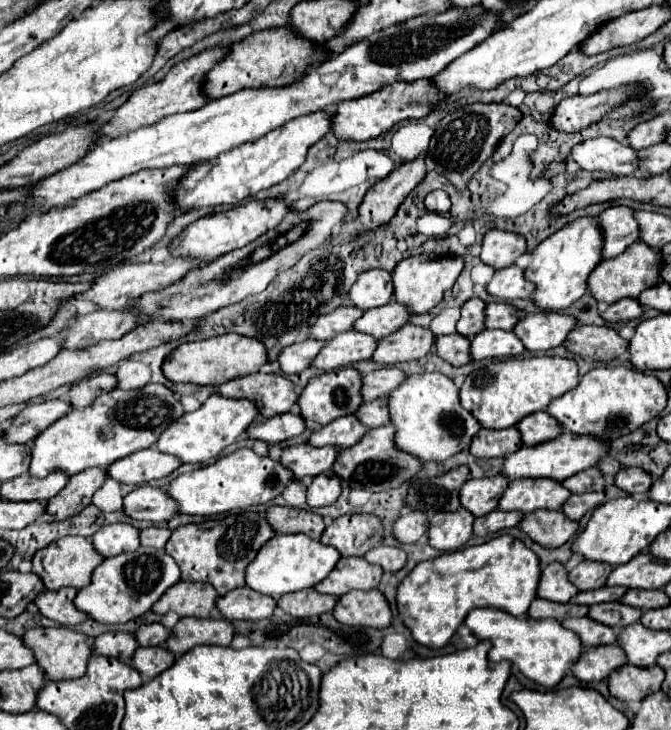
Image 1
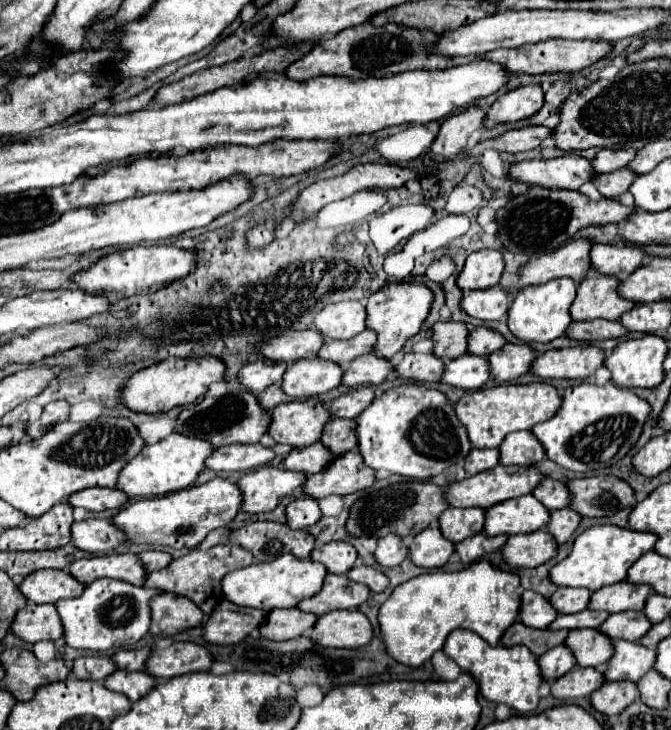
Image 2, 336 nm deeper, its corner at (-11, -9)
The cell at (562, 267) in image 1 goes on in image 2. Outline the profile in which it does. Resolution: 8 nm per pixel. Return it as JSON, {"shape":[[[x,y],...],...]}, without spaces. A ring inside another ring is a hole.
{"shape":[[[568,277],[554,279],[554,281],[548,281],[544,285],[524,287],[524,289],[518,291],[516,299],[510,305],[508,327],[524,343],[534,343],[534,341],[548,343],[548,341],[552,341],[556,337],[562,337],[566,327],[572,323],[570,305],[572,305],[574,297],[576,297],[576,285]]]}

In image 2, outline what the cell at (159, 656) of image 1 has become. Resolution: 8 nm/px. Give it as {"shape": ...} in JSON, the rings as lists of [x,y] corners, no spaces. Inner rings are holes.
{"shape":[[[116,671],[110,677],[106,677],[104,685],[108,685],[108,689],[124,693],[130,701],[138,701],[140,697],[144,697],[150,689],[154,689],[156,679],[148,677],[148,673],[144,671]]]}

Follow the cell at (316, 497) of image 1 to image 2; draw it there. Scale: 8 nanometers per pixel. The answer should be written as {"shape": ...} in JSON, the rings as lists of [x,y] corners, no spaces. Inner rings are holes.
{"shape":[[[300,497],[286,507],[286,517],[292,529],[308,529],[322,519],[322,511],[314,497]]]}

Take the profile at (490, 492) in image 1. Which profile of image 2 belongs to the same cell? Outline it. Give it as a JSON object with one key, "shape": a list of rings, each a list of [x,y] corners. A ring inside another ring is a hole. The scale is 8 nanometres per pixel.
{"shape":[[[448,507],[440,515],[440,531],[446,539],[458,543],[466,537],[472,537],[484,529],[486,521],[486,509],[480,507]]]}

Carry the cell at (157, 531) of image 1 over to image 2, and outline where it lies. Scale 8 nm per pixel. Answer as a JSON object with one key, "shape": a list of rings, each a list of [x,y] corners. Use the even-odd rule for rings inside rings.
{"shape":[[[150,549],[150,551],[140,553],[140,559],[142,559],[142,563],[144,563],[144,567],[146,567],[148,573],[150,573],[150,571],[164,569],[164,567],[172,561],[170,553],[166,553],[166,551],[158,551],[158,549]]]}

